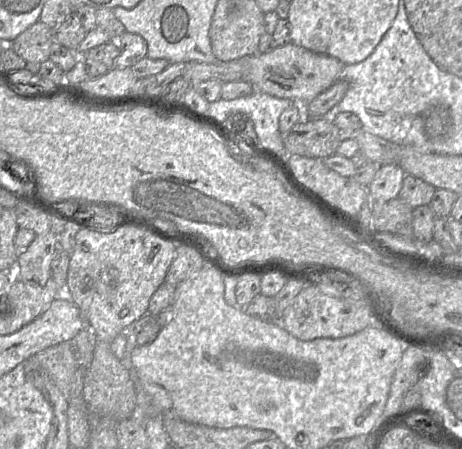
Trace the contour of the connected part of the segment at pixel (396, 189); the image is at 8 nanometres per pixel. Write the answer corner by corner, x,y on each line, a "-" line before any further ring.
397,163
382,165
367,186
369,196
375,202
386,202
398,197
405,175

